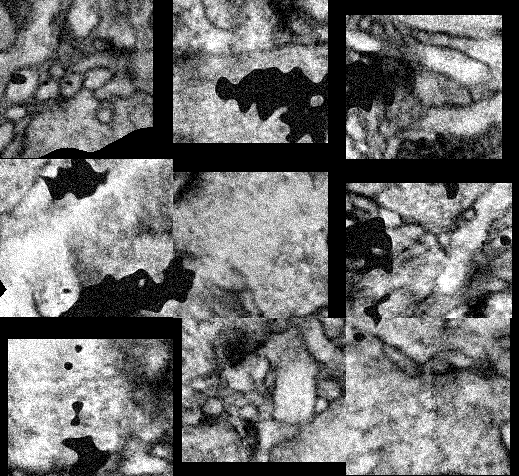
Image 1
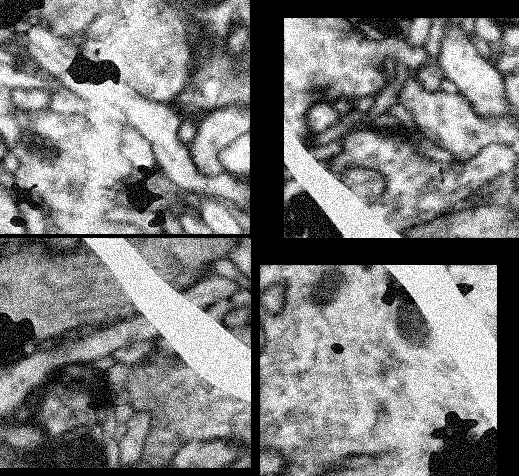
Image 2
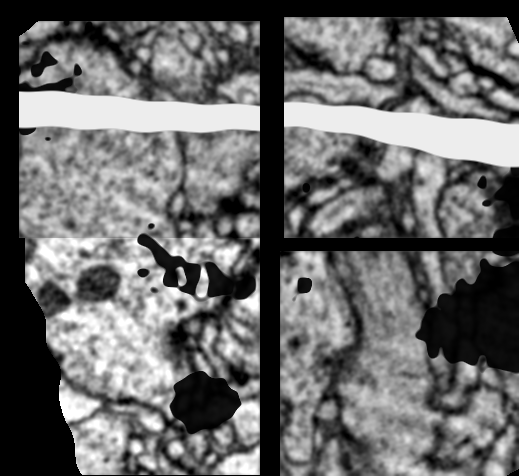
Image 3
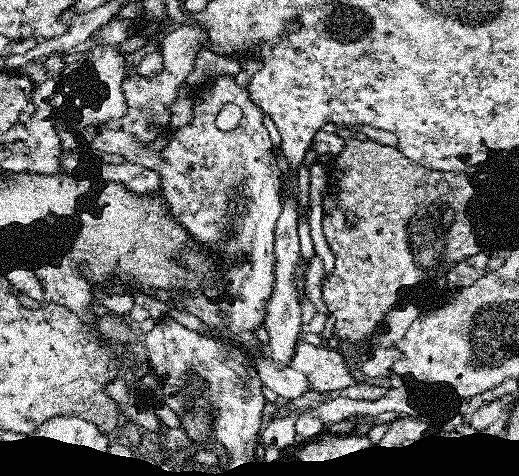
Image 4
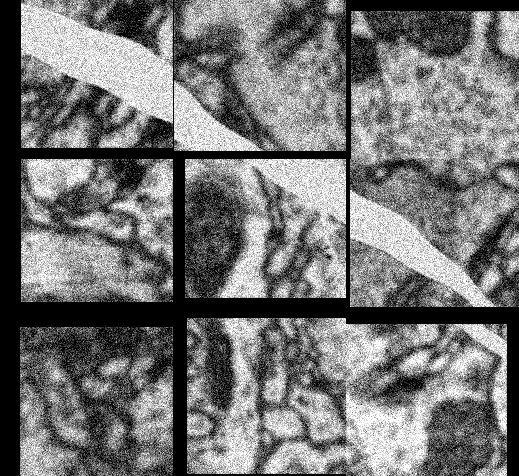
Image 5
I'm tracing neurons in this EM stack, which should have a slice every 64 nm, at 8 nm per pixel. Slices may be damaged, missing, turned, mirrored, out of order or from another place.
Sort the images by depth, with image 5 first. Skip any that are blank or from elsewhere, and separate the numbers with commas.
5, 4, 3, 2, 1

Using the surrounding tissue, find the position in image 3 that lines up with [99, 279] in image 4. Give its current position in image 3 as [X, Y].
[456, 378]

